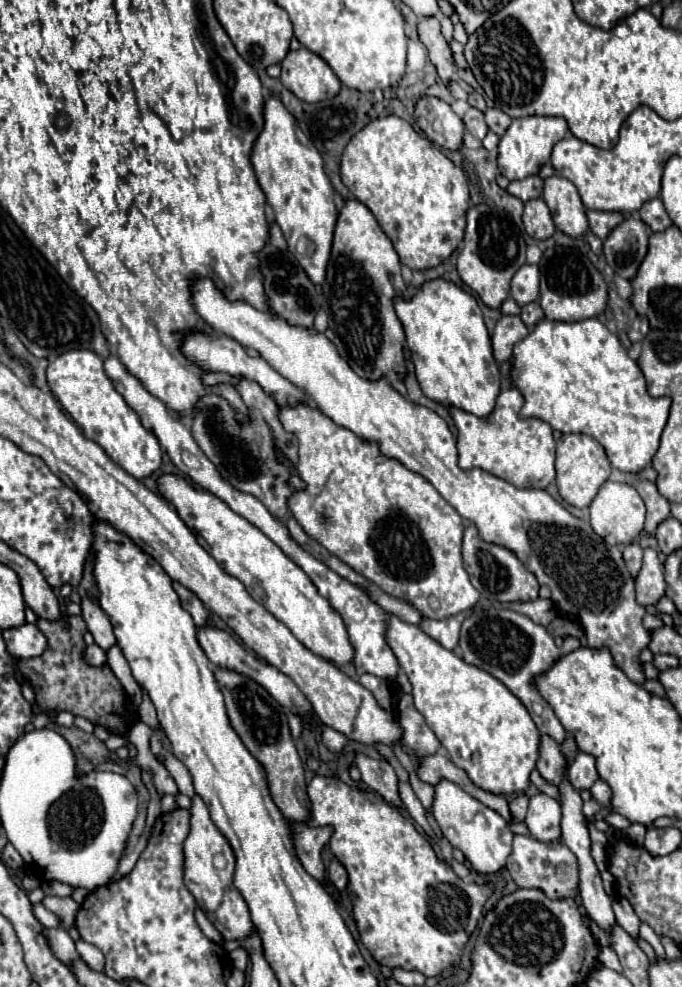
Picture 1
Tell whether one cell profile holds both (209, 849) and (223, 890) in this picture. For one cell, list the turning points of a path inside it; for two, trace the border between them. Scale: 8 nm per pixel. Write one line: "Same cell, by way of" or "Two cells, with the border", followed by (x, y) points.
Same cell, by way of (212, 888)

